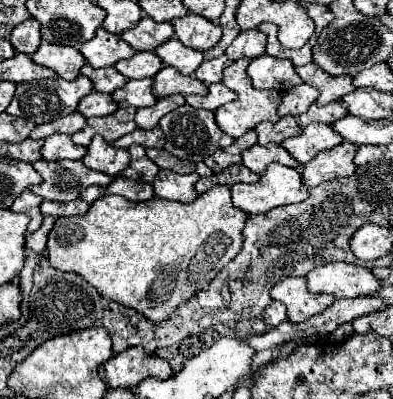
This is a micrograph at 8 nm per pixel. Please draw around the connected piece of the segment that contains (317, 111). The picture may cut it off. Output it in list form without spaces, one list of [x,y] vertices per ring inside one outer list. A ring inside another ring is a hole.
[[[337,100],[337,102],[331,102],[331,104],[327,104],[327,106],[311,104],[311,108],[297,118],[297,122],[299,122],[299,126],[303,128],[303,126],[309,126],[311,122],[333,124],[335,120],[339,120],[339,118],[343,118],[343,116],[347,116],[347,108],[343,106],[341,100]]]

